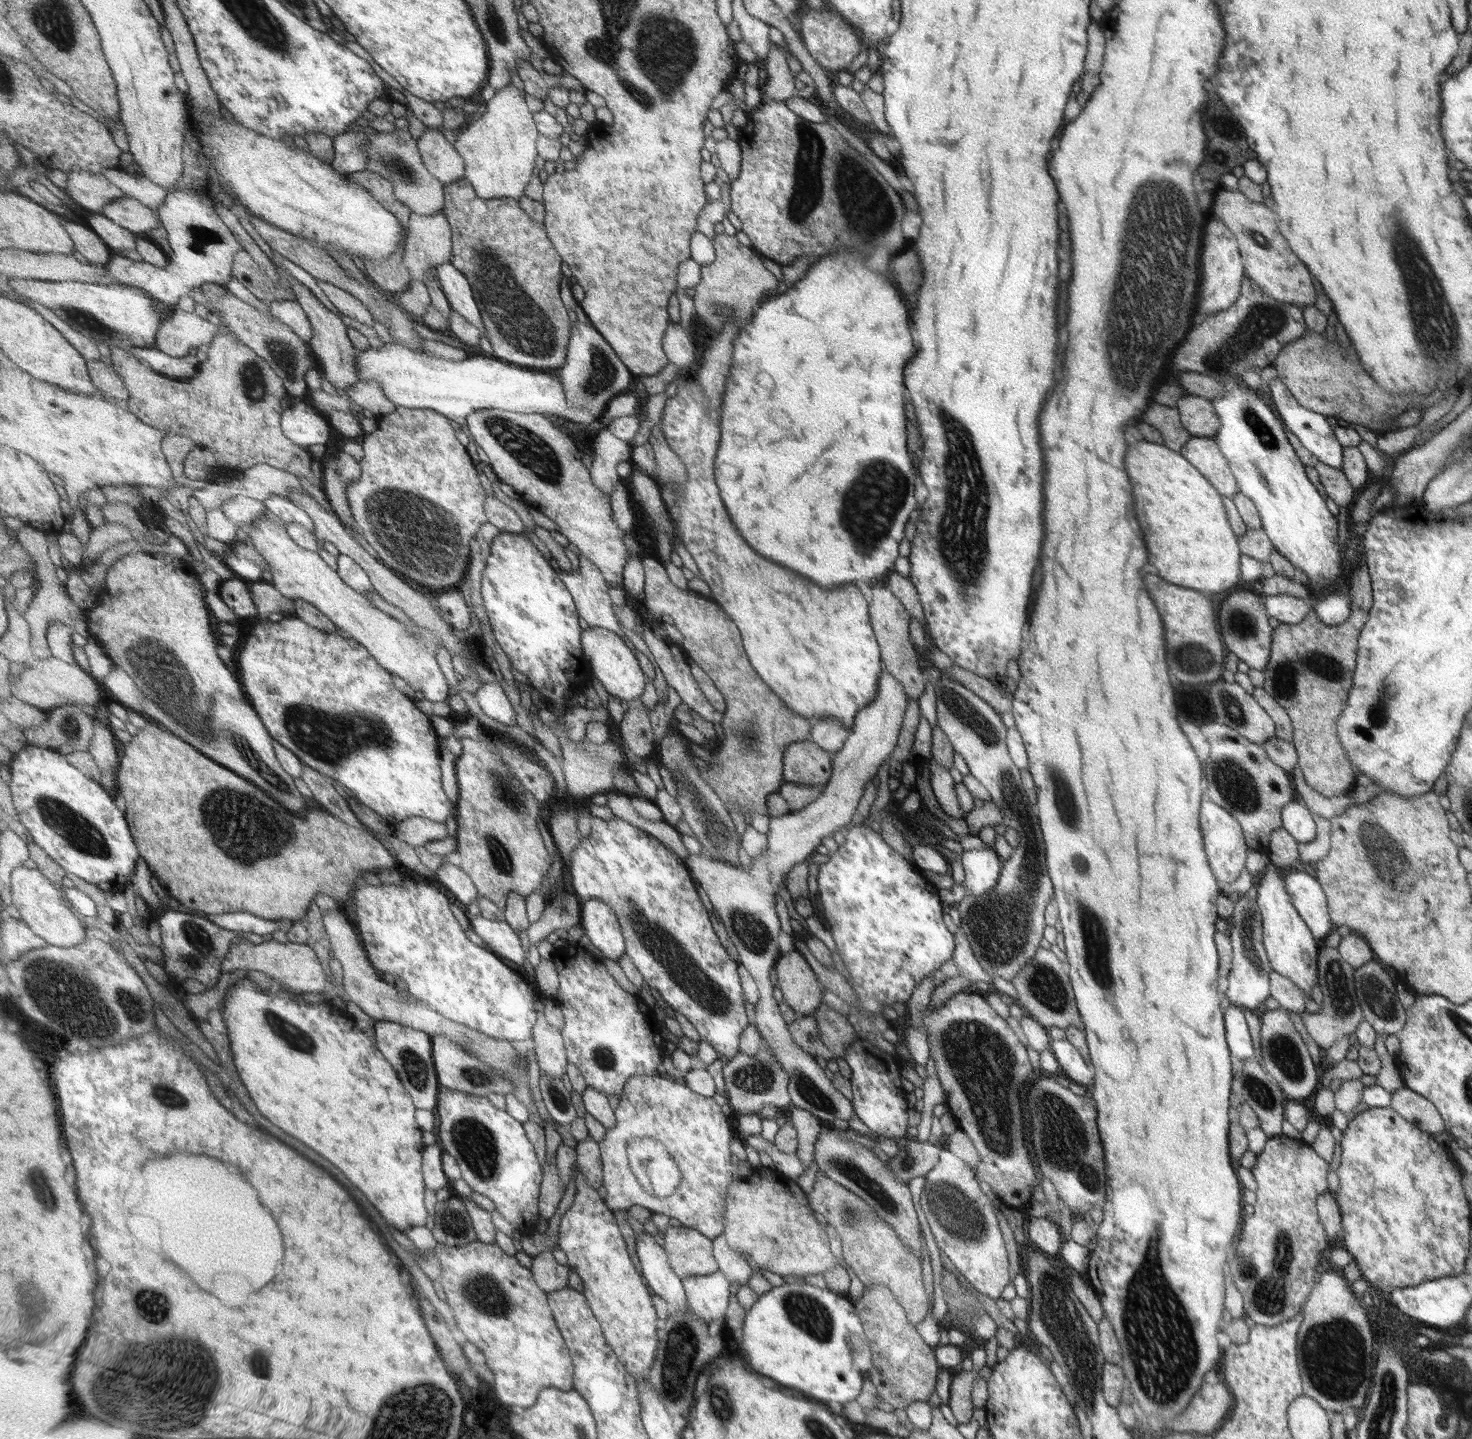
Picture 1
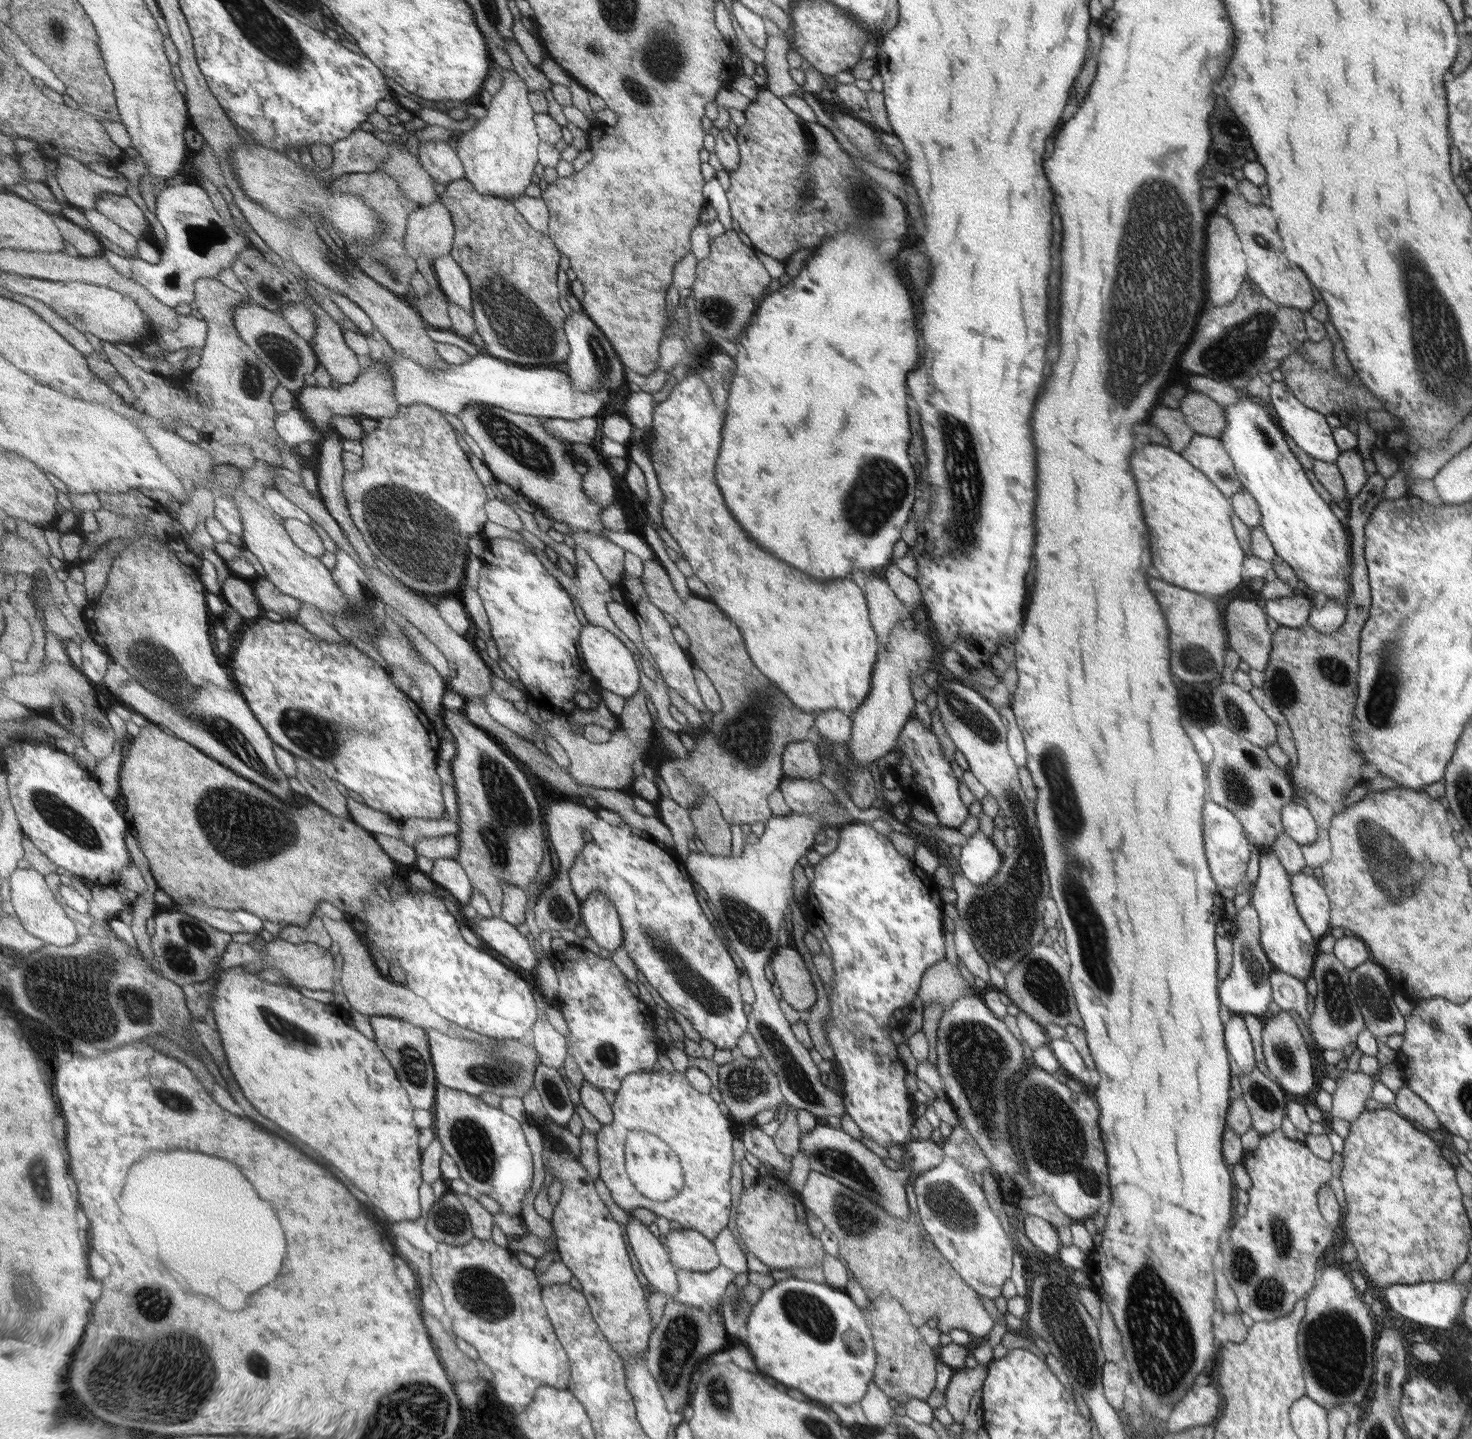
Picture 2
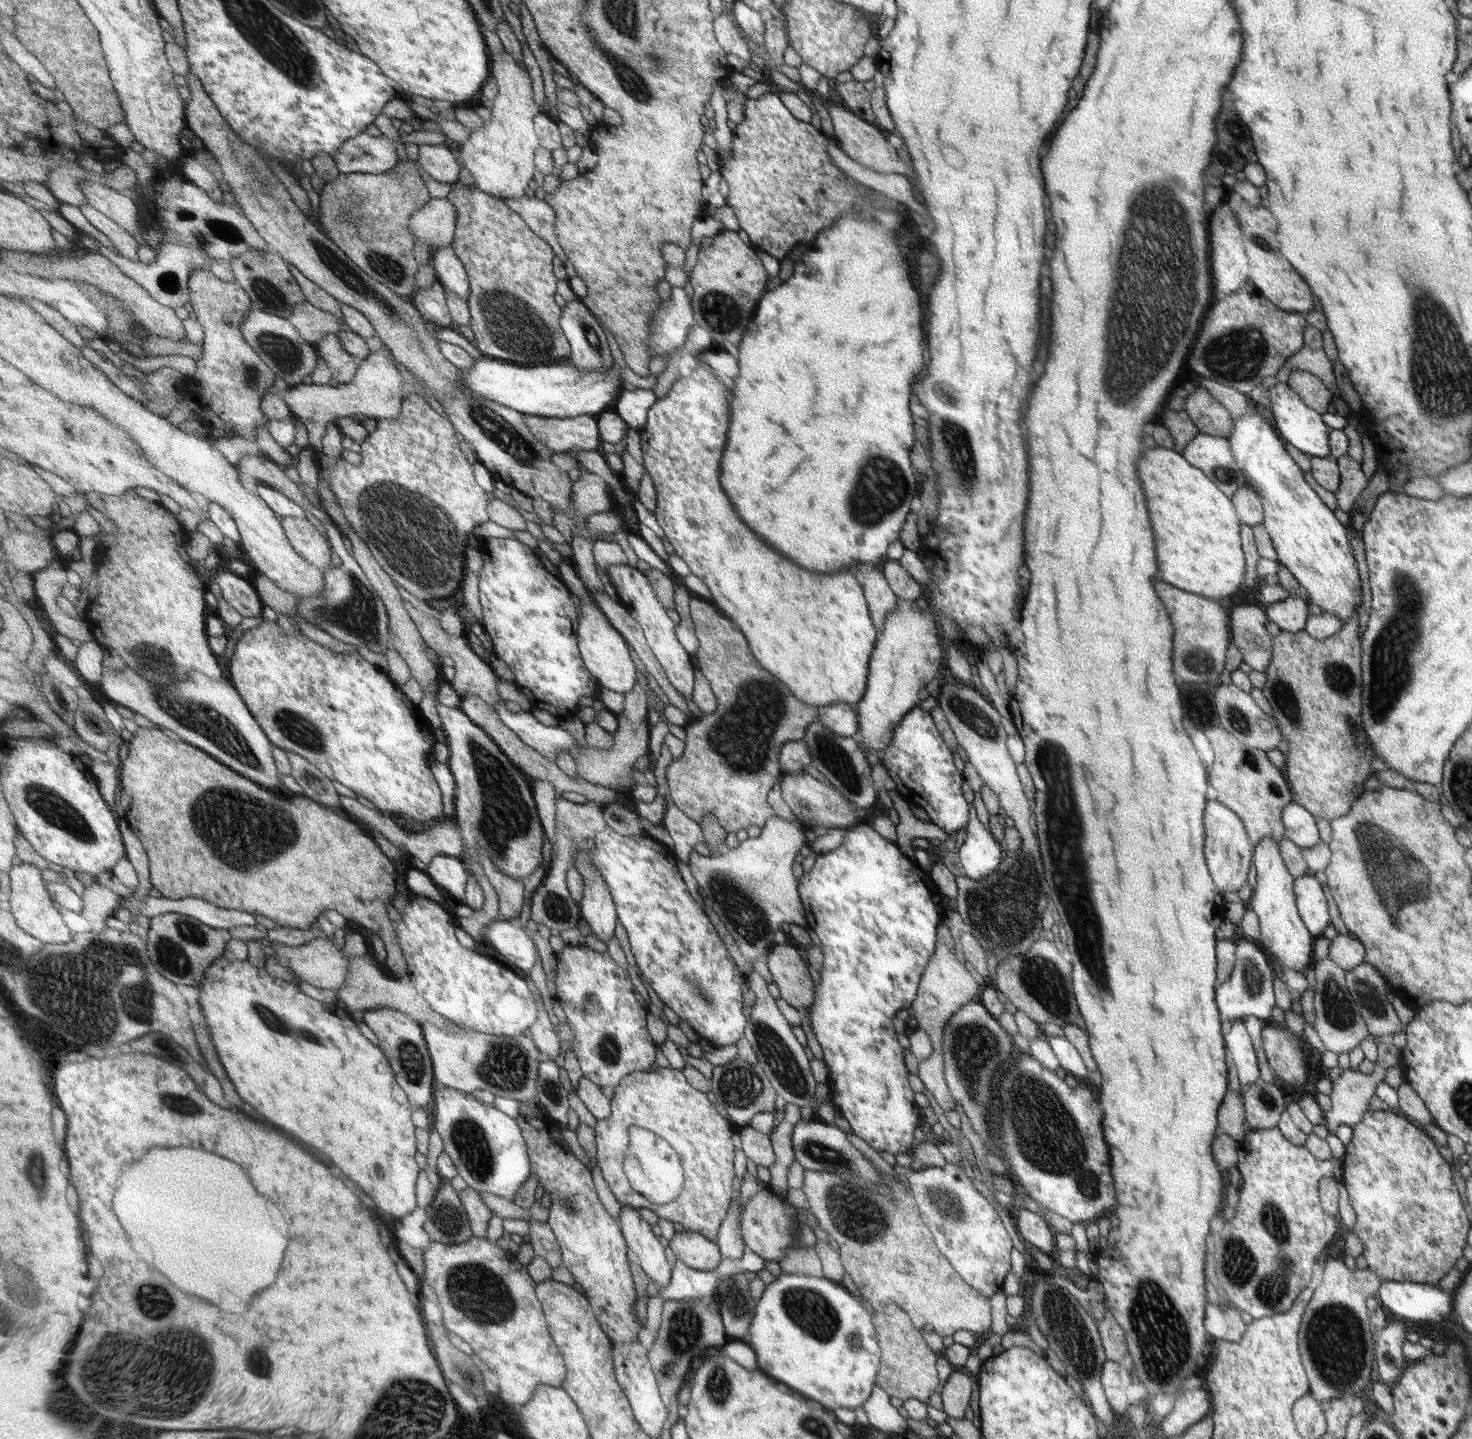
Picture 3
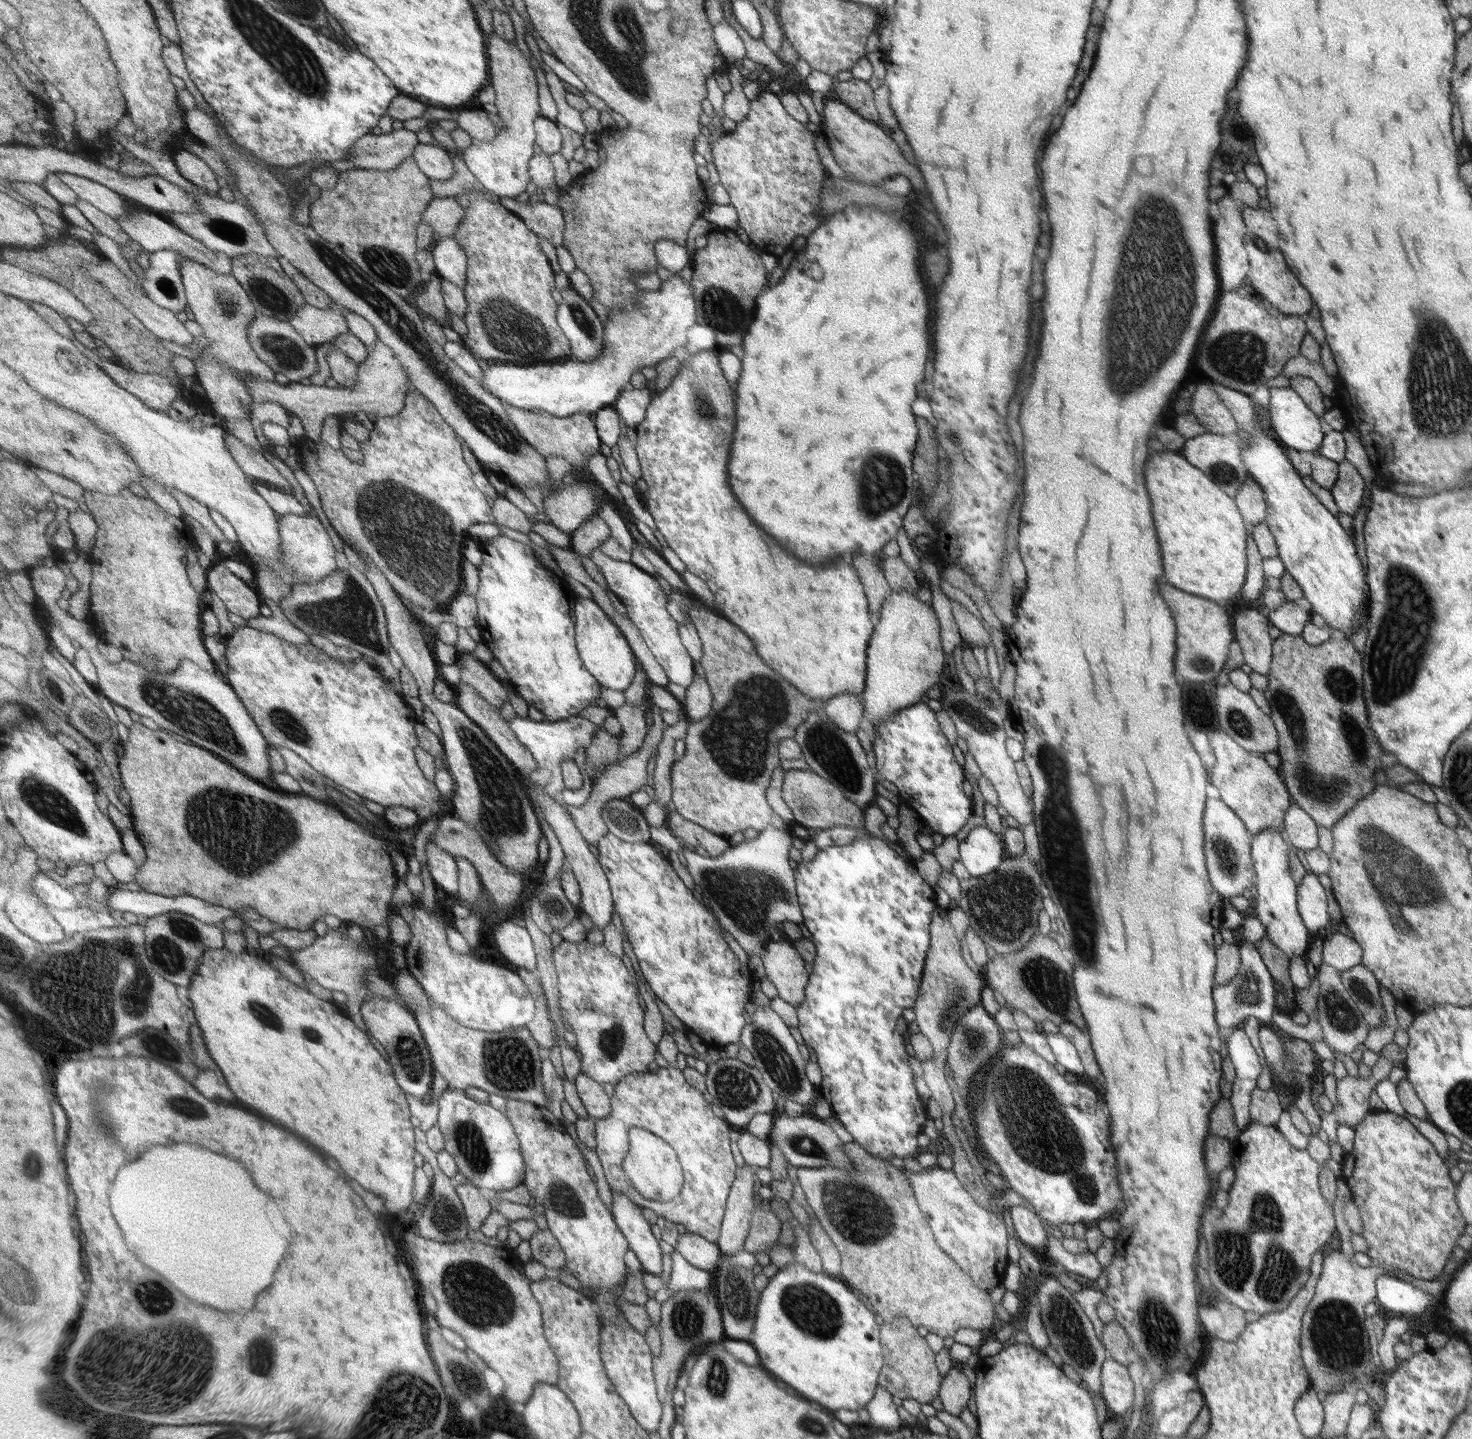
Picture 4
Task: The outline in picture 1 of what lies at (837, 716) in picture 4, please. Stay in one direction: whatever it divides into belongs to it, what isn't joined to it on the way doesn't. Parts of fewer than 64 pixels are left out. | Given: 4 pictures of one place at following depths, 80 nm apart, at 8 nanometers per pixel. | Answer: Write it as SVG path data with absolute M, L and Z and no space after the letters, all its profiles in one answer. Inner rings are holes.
M823 717L815 720L813 727L810 728L809 740L825 752L836 753L844 745L848 731L839 719Z

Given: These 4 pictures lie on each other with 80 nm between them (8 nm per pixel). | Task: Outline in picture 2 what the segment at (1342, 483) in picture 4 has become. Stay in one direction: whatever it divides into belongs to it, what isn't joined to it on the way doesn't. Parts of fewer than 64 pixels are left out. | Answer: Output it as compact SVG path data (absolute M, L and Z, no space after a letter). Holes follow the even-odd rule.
M1349 450L1339 453L1338 458L1335 460L1335 466L1339 469L1343 486L1346 489L1344 499L1336 502L1336 505L1344 512L1349 511L1349 503L1367 480L1367 475L1363 471L1362 459L1358 456L1355 450Z

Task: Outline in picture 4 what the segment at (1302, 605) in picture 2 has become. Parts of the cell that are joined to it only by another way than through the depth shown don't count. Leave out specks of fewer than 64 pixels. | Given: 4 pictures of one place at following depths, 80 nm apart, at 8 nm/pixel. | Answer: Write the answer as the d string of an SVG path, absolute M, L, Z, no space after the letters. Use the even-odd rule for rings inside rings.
M1286 601L1279 608L1270 610L1268 622L1282 633L1297 636L1302 633L1307 622L1313 619L1310 611L1303 611L1291 601Z

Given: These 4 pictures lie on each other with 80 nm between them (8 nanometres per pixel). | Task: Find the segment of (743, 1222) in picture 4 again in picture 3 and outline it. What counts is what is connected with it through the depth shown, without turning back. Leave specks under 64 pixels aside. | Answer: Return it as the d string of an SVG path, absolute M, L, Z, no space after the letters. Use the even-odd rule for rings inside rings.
M737 1197L732 1200L730 1212L727 1213L726 1220L723 1221L718 1240L723 1258L739 1260L745 1252L746 1242L743 1236L743 1202Z

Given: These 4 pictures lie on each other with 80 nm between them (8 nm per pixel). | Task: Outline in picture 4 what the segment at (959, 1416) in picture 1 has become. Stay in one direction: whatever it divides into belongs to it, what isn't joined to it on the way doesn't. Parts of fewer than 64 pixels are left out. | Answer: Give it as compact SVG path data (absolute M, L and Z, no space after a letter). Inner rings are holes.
M952 1367L947 1371L942 1388L939 1389L939 1400L943 1404L943 1410L956 1417L967 1406L969 1382L961 1371Z

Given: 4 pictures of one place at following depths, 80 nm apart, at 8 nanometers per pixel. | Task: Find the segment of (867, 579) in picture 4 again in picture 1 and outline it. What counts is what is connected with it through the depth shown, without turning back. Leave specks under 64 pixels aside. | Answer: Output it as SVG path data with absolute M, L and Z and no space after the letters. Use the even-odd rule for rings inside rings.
M871 583L870 619L875 638L878 638L879 650L882 650L884 668L887 669L903 687L905 695L911 700L918 701L923 694L927 680L922 675L922 664L917 659L912 641L908 635L907 625L909 614L899 599L889 591L884 583Z

